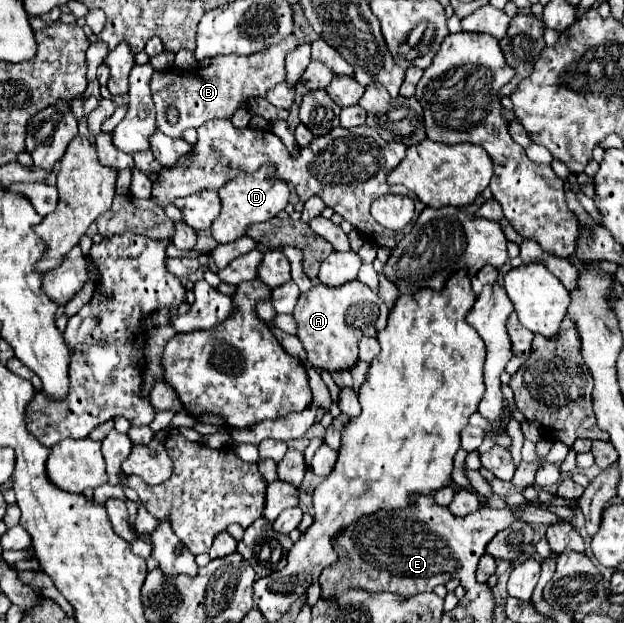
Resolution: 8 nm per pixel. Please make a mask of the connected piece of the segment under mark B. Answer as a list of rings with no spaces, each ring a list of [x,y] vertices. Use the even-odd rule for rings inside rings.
[[[292,33],[290,37],[284,37],[280,43],[252,55],[218,55],[212,59],[208,67],[196,67],[188,71],[168,69],[168,71],[156,71],[150,89],[152,99],[156,105],[156,119],[158,129],[170,137],[180,137],[184,129],[196,127],[206,123],[208,119],[230,119],[236,109],[244,107],[244,103],[252,97],[264,97],[268,89],[284,81],[284,59],[290,51],[298,47],[298,39]],[[174,107],[178,111],[178,121],[174,125],[168,123],[166,111]]]

